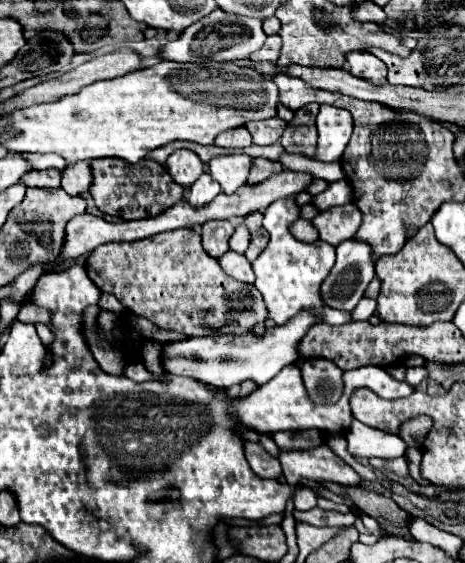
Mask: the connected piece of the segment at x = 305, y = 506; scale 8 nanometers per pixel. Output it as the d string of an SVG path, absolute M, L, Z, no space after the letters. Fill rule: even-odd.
M299 486L295 492L295 508L308 511L317 506L317 495L310 486Z

